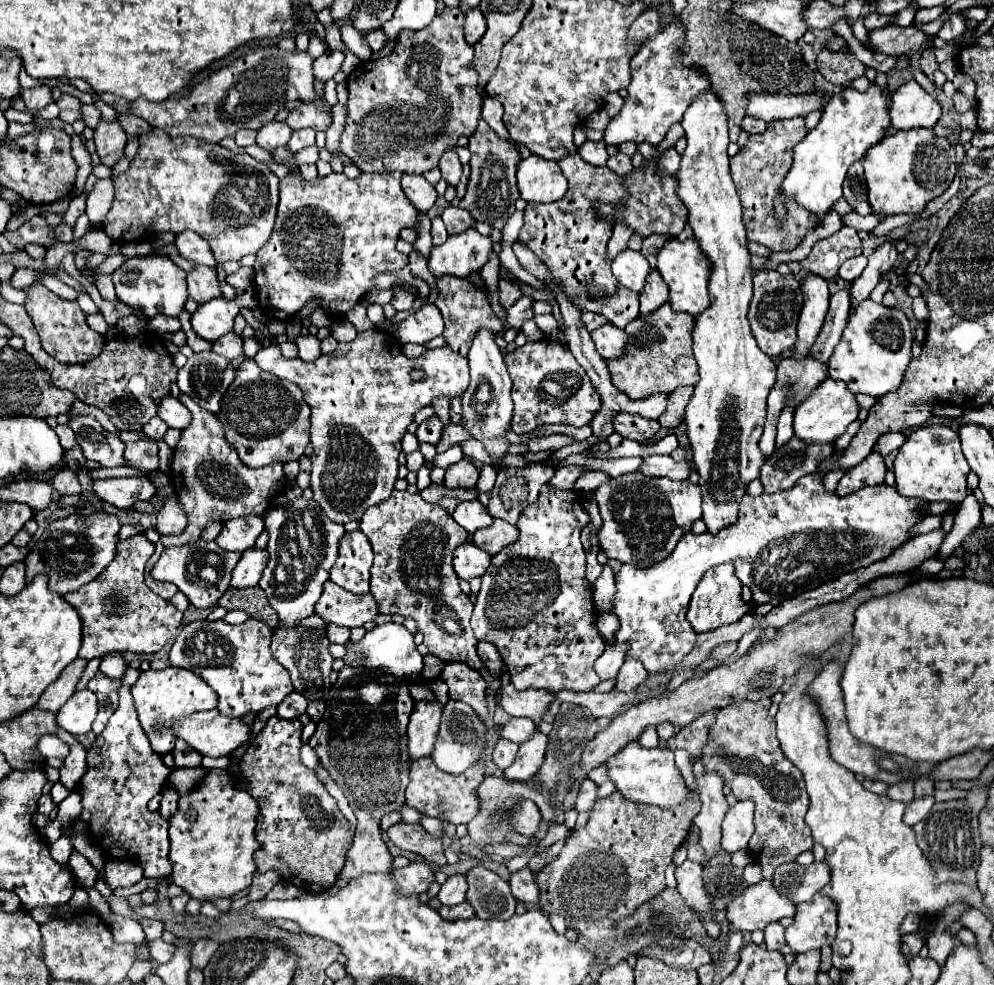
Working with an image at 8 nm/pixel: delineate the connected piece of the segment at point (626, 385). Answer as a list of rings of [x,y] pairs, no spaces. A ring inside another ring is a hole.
[[[669,303],[659,311],[653,311],[653,315],[639,315],[633,319],[625,327],[625,333],[629,335],[629,353],[619,361],[607,361],[613,385],[631,399],[643,399],[653,393],[671,393],[681,385],[695,385],[699,373],[691,349],[691,331],[693,317],[689,313],[671,311]]]

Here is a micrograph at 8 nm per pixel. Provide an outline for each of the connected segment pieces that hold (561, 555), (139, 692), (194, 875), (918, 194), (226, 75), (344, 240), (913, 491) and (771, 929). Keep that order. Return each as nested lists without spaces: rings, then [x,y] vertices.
[[[543,487],[541,489],[541,495],[537,497],[535,503],[527,505],[517,521],[517,529],[519,529],[519,539],[505,547],[503,551],[499,551],[499,555],[495,555],[491,559],[491,565],[489,569],[485,571],[485,575],[481,577],[481,591],[477,595],[477,601],[475,601],[475,609],[473,609],[473,617],[471,617],[471,629],[475,633],[475,637],[479,639],[485,639],[489,643],[493,643],[501,657],[503,657],[503,663],[507,665],[507,671],[511,675],[511,683],[515,689],[551,689],[551,691],[561,691],[561,689],[571,689],[571,691],[593,691],[601,679],[597,677],[595,669],[593,669],[593,663],[595,659],[603,653],[605,649],[605,641],[601,639],[599,631],[597,631],[597,611],[593,607],[593,587],[585,583],[585,551],[583,551],[583,545],[579,541],[579,533],[581,529],[585,527],[585,523],[589,523],[589,515],[585,515],[585,511],[581,509],[581,495],[575,493],[575,491],[561,491],[561,489],[551,489],[551,487]]]
[[[167,667],[163,671],[153,671],[153,669],[143,671],[137,683],[131,687],[131,693],[133,693],[135,709],[139,713],[141,727],[145,729],[151,741],[151,747],[159,755],[165,755],[175,747],[175,735],[171,731],[171,725],[175,719],[217,707],[217,693],[193,671],[179,669],[179,667]]]
[[[211,769],[193,791],[179,797],[179,807],[169,819],[169,861],[173,865],[169,879],[199,901],[231,897],[247,889],[255,873],[253,853],[259,849],[253,835],[257,815],[255,799],[237,789],[227,771]]]
[[[909,129],[885,135],[871,151],[867,151],[865,161],[865,181],[867,197],[873,213],[877,215],[919,215],[925,205],[939,197],[955,177],[955,149],[953,145],[937,137],[931,129]]]
[[[277,47],[257,49],[195,85],[189,97],[173,97],[157,105],[147,99],[137,99],[131,105],[131,113],[141,115],[149,125],[163,129],[171,137],[189,135],[207,143],[219,143],[225,137],[233,137],[239,129],[261,129],[267,121],[273,121],[277,111],[289,101],[299,99],[313,103],[317,109],[325,109],[327,105],[321,103],[323,99],[313,87],[311,63],[313,59],[307,51],[287,53]]]
[[[283,145],[283,147],[277,147],[275,151],[271,151],[275,163],[281,163],[289,169],[289,175],[285,175],[279,183],[279,207],[277,207],[277,221],[275,221],[275,229],[271,233],[271,239],[257,251],[257,261],[253,265],[255,269],[255,291],[259,295],[259,309],[265,317],[269,319],[287,319],[295,313],[299,313],[311,299],[317,299],[319,301],[319,309],[327,311],[327,313],[333,313],[333,315],[345,315],[349,309],[353,309],[363,297],[365,293],[369,293],[373,289],[373,277],[381,271],[395,271],[395,269],[403,269],[407,265],[407,257],[403,253],[399,253],[395,249],[395,243],[399,239],[399,231],[403,227],[411,227],[413,225],[413,219],[417,215],[417,209],[407,201],[403,189],[401,189],[401,173],[399,171],[391,171],[391,173],[361,173],[357,179],[347,179],[343,173],[332,172],[324,177],[317,177],[311,179],[311,181],[305,181],[301,179],[301,173],[299,173],[299,165],[295,163],[295,153]]]
[[[923,425],[917,427],[905,441],[905,445],[899,449],[897,459],[895,459],[895,481],[897,481],[897,491],[905,497],[919,497],[923,501],[947,501],[959,505],[967,497],[967,475],[969,475],[969,465],[961,453],[961,439],[959,435],[947,427],[947,425]]]
[[[771,923],[769,927],[765,927],[765,945],[769,947],[769,951],[779,951],[785,945],[783,931],[785,929],[779,923]]]

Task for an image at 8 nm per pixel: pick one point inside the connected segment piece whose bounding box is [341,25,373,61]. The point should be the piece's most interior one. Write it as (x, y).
(352, 38)

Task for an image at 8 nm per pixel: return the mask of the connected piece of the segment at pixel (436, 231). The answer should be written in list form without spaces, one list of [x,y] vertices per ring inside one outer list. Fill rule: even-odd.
[[[433,217],[433,219],[431,219],[431,235],[433,235],[433,243],[435,243],[435,245],[445,243],[445,239],[447,239],[445,225],[443,225],[443,221],[441,221],[439,217]]]

